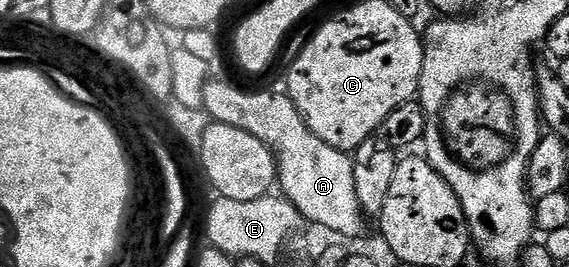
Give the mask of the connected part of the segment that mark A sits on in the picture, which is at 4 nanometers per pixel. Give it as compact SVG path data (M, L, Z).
M209 80L204 86L203 112L208 112L213 122L218 125L229 125L238 127L254 139L258 139L274 155L276 160L276 175L278 178L279 192L299 211L305 222L313 221L332 233L337 233L337 238L356 237L364 229L366 214L364 208L358 203L358 197L354 191L354 163L349 154L343 153L341 149L330 147L330 143L322 143L318 135L306 127L302 115L294 107L294 103L288 98L287 92L280 93L247 93L236 85L227 85L224 81Z

